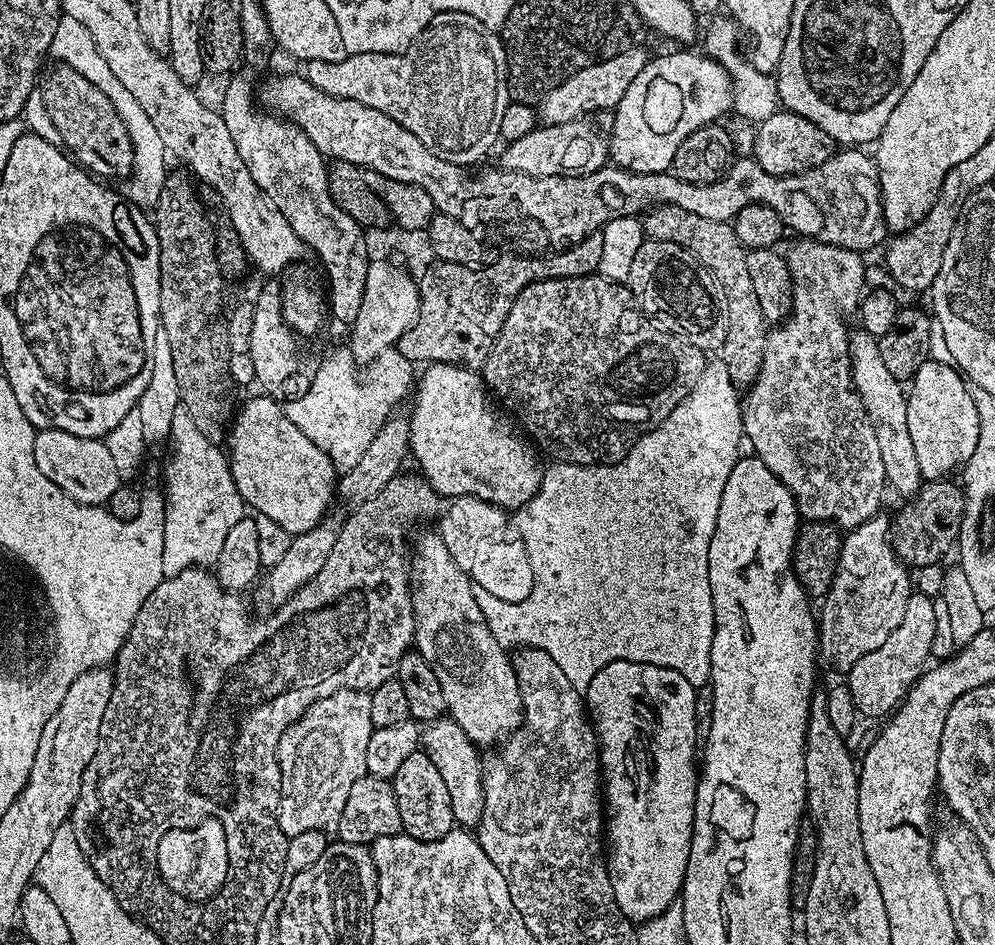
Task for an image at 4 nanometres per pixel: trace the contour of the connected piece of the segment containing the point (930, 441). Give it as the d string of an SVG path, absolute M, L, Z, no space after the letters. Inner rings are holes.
M930 358L918 366L918 374L912 377L907 393L906 422L910 429L910 439L914 442L914 451L918 453L921 477L924 480L951 477L955 468L960 470L967 465L970 454L974 454L974 446L978 443L978 410L974 407L974 398L970 398L970 390L966 390L965 377L951 363Z

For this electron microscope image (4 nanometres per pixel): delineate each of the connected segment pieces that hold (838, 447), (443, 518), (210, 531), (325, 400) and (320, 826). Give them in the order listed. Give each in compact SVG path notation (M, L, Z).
M800 238L792 249L787 249L786 259L788 269L792 275L792 312L788 319L779 326L773 327L764 340L764 357L762 358L762 370L752 387L747 389L742 400L742 422L747 443L752 443L751 451L769 468L775 476L790 490L790 494L796 500L796 509L805 521L826 520L835 524L841 530L851 530L866 522L872 516L881 511L880 503L884 500L884 488L886 489L886 466L882 466L882 453L878 450L878 438L874 435L874 426L870 426L870 418L862 404L862 398L858 396L858 390L852 381L852 355L850 354L850 327L844 321L847 312L855 313L859 309L864 284L864 260L859 252L851 252L845 248L835 248L832 244L823 244L817 240Z
M457 496L449 504L438 517L438 531L450 558L458 562L479 591L494 594L502 602L526 599L532 589L532 567L524 543L508 533L509 513L477 496Z
M182 406L174 410L170 425L168 444L172 453L168 456L168 469L164 472L164 545L162 546L162 570L165 577L177 576L188 568L215 565L226 534L246 516L246 505L241 496L236 495L234 478L230 474L228 457L219 444L206 442L205 436L194 426L194 418Z
M394 346L382 350L378 358L370 365L372 371L372 388L360 381L361 369L358 367L355 358L347 347L336 348L320 364L312 385L305 390L301 396L296 396L292 401L287 401L286 411L290 422L294 426L304 429L306 438L314 442L330 457L336 466L337 473L343 474L354 470L355 464L362 459L362 454L370 450L370 442L374 442L374 434L378 434L380 427L397 411L396 404L400 404L413 391L414 388L414 365L411 360L402 358L402 354Z
M353 688L316 700L282 734L276 757L280 763L278 822L291 838L306 830L327 833L342 818L350 786L366 775L366 746L370 743L371 695Z

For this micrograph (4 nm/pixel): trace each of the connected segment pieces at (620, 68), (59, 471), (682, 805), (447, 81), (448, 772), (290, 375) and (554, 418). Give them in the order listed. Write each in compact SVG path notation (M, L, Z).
M633 46L618 58L607 60L600 67L588 68L587 72L581 72L575 79L569 80L562 88L557 88L548 96L543 107L544 125L557 124L558 122L574 122L579 116L585 116L591 112L603 112L615 109L616 104L626 94L630 82L642 74L650 59L649 53L644 53L640 46Z
M41 428L34 438L34 462L38 462L38 470L42 470L42 474L46 474L50 482L54 482L54 486L61 488L66 495L80 504L107 505L114 490L122 487L118 466L114 462L114 454L110 454L108 445L103 439L91 440L82 438L78 434L66 434L66 430Z
M629 660L602 666L602 670L594 674L586 693L586 711L600 746L606 844L610 849L606 860L608 873L622 914L633 922L643 922L662 914L666 906L677 903L684 886L698 779L695 701L696 689L682 678L682 674Z
M458 12L434 14L434 18L430 18L430 22L420 31L420 36L404 52L395 52L394 54L350 54L342 62L314 62L309 60L303 65L302 74L314 86L318 86L318 90L322 90L326 94L338 98L357 100L362 102L362 106L374 106L374 110L382 110L382 114L390 114L390 118L394 118L394 122L406 126L406 130L410 130L410 134L414 134L414 138L418 138L418 142L422 142L422 146L426 146L426 150L438 154L438 158L446 158L446 162L454 162L461 166L472 166L468 164L482 159L495 146L496 140L501 139L502 114L506 114L506 106L510 103L508 86L504 83L504 57L500 44L497 43L495 36L489 35L489 32L485 31L484 27L480 27L476 20L469 19L469 16L461 16Z
M445 714L438 720L429 720L423 725L420 733L420 748L434 762L438 774L446 781L446 790L450 794L450 806L454 810L456 824L465 830L475 829L482 818L484 795L482 794L481 749L476 747L470 738L466 738L466 730L458 726L451 716Z
M268 278L260 288L256 300L251 301L254 310L254 323L250 329L250 346L247 352L254 362L254 374L256 384L259 385L267 395L276 398L292 384L292 379L300 372L300 360L296 357L297 335L286 324L282 314L281 281L276 278Z
M593 274L578 278L543 280L534 282L521 290L518 298L510 306L510 314L506 314L506 322L500 333L497 334L496 341L492 343L492 349L482 369L482 379L490 389L491 395L497 401L500 399L516 415L515 423L529 437L533 436L531 439L534 441L535 447L545 457L547 457L546 455L552 456L548 458L561 464L607 464L619 462L639 436L652 431L668 417L670 410L674 410L678 406L678 402L682 402L682 398L686 398L686 394L690 394L690 390L694 390L698 378L702 378L705 363L705 349L680 339L675 332L664 331L663 328L653 324L637 308L636 299L632 296L632 289L628 287L627 283L608 280L602 275Z

